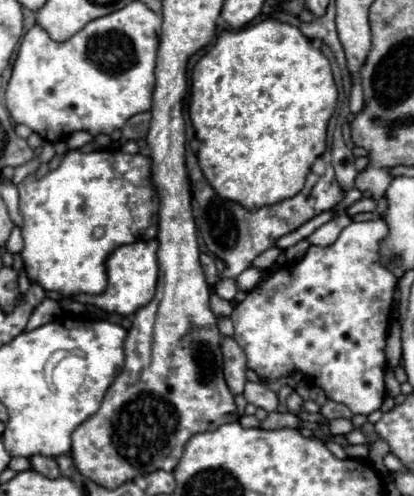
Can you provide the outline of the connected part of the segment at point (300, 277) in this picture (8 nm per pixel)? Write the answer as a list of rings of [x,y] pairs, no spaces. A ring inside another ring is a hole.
[[[377,221],[351,223],[335,245],[327,249],[309,247],[299,263],[269,273],[247,297],[235,305],[231,321],[235,325],[233,339],[247,353],[247,367],[261,379],[279,379],[293,371],[301,371],[313,385],[321,387],[333,401],[347,405],[353,413],[369,415],[377,411],[385,397],[385,339],[393,305],[395,277],[377,265],[379,239],[387,235],[387,225]]]

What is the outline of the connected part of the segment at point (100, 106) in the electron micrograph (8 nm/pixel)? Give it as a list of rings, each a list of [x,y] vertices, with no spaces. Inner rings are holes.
[[[133,1],[115,13],[87,23],[79,33],[61,43],[51,39],[49,33],[39,25],[31,27],[21,41],[17,61],[13,65],[13,75],[5,89],[5,103],[13,121],[31,127],[37,135],[51,143],[59,141],[59,137],[71,135],[73,131],[89,131],[91,135],[97,135],[121,129],[127,119],[151,109],[155,89],[153,53],[157,57],[159,35],[159,15],[141,1]]]

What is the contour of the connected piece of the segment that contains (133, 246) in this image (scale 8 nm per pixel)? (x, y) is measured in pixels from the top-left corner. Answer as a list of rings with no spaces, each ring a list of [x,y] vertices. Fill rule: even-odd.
[[[135,241],[129,245],[117,247],[109,257],[107,257],[107,279],[109,285],[101,295],[80,294],[72,299],[85,305],[97,305],[99,309],[107,313],[117,313],[117,315],[133,315],[137,309],[147,305],[153,295],[155,295],[155,285],[157,285],[157,241]]]

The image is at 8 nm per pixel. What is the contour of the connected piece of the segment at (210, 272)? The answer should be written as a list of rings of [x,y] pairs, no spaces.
[[[203,255],[201,257],[201,265],[203,265],[203,271],[205,271],[207,283],[213,287],[219,281],[219,275],[217,275],[217,269],[215,269],[215,261],[209,255]]]

